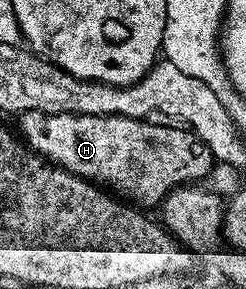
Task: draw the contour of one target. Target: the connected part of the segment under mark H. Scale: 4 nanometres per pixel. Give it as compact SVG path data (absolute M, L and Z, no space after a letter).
M40 110L21 113L17 120L21 139L39 156L46 157L60 168L67 168L83 180L99 186L111 184L123 192L123 197L139 200L134 201L139 205L161 205L179 186L202 182L216 167L209 146L193 130L170 122L153 124L155 121L150 118L137 120L131 116L93 116Z

